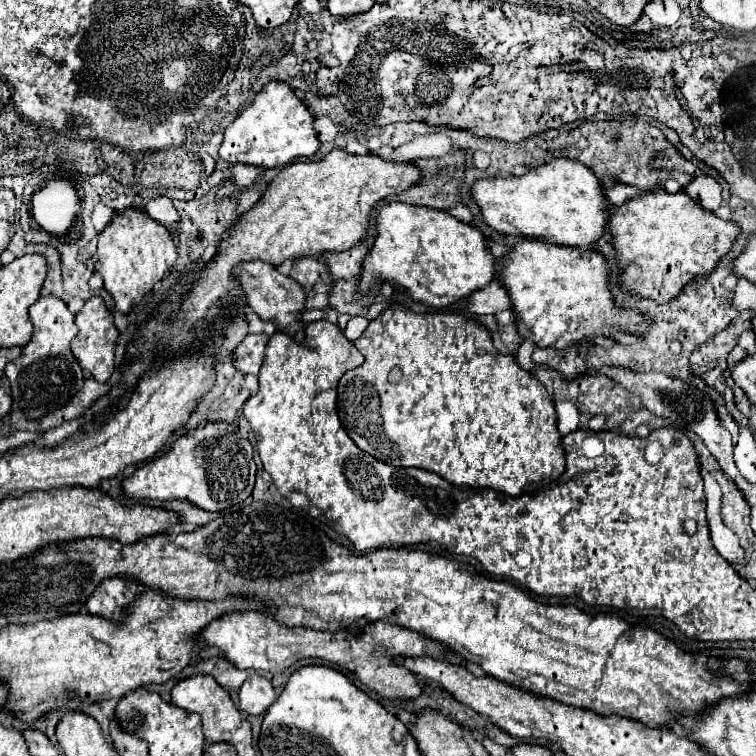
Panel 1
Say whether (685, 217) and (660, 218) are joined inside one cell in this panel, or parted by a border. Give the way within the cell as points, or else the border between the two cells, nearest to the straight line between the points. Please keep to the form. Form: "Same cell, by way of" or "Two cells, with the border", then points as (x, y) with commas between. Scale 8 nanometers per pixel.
Same cell, by way of (671, 221)

